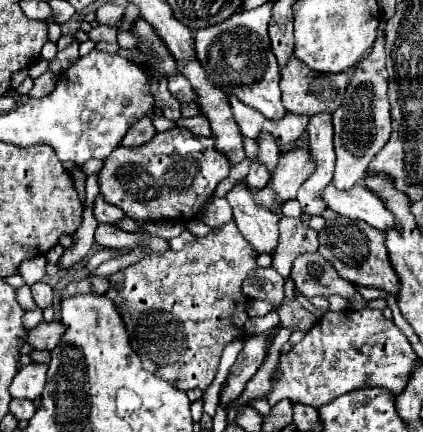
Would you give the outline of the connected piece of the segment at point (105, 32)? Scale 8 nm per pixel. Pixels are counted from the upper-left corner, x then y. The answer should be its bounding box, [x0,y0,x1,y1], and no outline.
[89,24,117,42]

